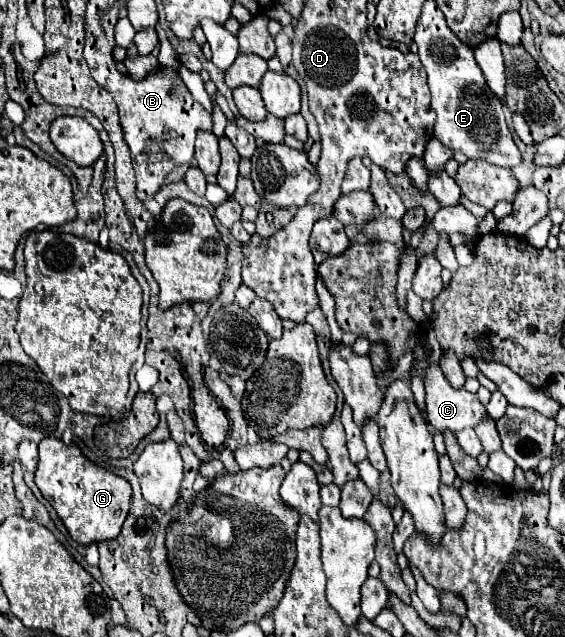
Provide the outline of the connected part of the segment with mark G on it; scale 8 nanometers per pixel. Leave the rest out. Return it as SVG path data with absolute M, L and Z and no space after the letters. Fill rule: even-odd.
M56 437L42 439L38 445L38 467L34 473L34 483L56 509L70 537L82 545L114 539L130 511L130 483L90 463L76 445L64 445ZM74 489L78 491L76 497ZM78 503L82 503L82 511L78 511Z

